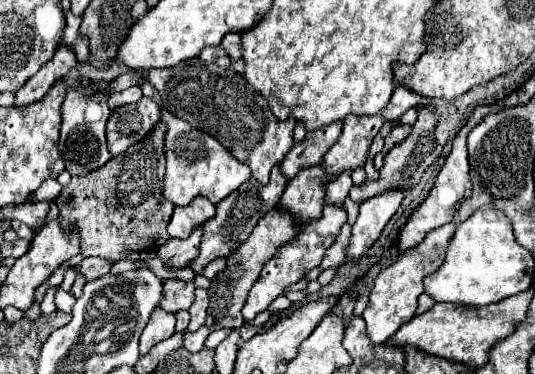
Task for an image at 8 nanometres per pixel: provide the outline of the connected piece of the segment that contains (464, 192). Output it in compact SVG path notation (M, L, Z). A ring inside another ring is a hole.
M512 94L512 96L506 98L506 100L502 100L502 102L490 104L490 106L478 106L478 108L472 112L470 120L466 122L466 126L460 128L460 132L456 134L456 138L454 138L454 142L452 142L450 154L448 154L448 158L446 158L442 170L440 170L438 176L436 176L434 188L430 190L428 198L414 210L414 214L410 216L410 220L406 222L406 226L402 228L402 232L400 232L400 236L398 236L398 244L396 244L396 246L398 246L400 252L406 252L406 250L410 250L412 246L420 244L420 242L424 240L424 236L426 236L430 230L434 230L434 228L438 228L438 226L448 224L448 222L454 220L454 214L456 214L456 210L458 210L458 202L464 200L464 198L468 198L468 196L472 194L472 184L470 184L470 176L468 176L468 168L470 168L470 166L468 166L468 148L466 148L468 130L474 128L486 114L498 112L498 110L502 110L504 106L514 106L514 104L518 104L518 96L516 96L516 94ZM512 96L514 96L516 100L512 100Z

